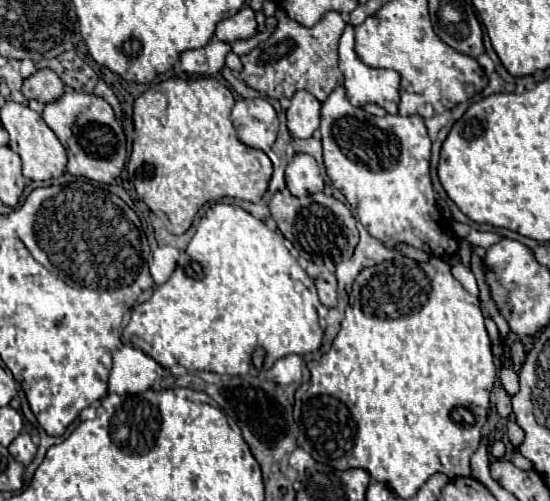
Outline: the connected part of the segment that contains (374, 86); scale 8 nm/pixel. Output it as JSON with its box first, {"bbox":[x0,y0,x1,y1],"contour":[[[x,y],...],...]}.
{"bbox":[340,24,400,114],"contour":[[[348,24],[342,38],[340,38],[340,70],[344,72],[344,88],[348,92],[350,104],[362,108],[364,104],[372,102],[378,104],[382,108],[386,108],[386,112],[396,114],[398,112],[398,102],[400,102],[400,74],[396,70],[380,70],[380,68],[368,68],[366,64],[362,64],[354,52],[354,28]]]}

